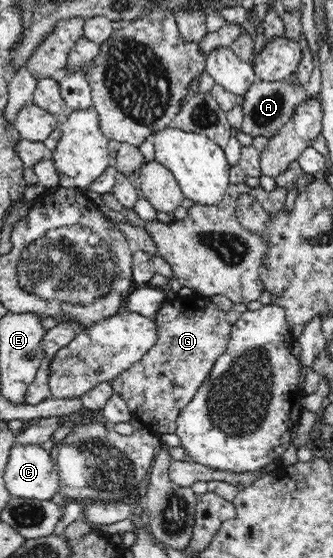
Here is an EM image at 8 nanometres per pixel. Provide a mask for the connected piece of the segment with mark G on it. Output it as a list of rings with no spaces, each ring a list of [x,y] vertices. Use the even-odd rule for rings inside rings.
[[[184,291],[162,304],[155,320],[157,341],[141,360],[111,382],[143,428],[158,436],[175,434],[179,414],[209,378],[219,356],[229,348],[232,325],[225,314],[211,297],[194,291]]]

